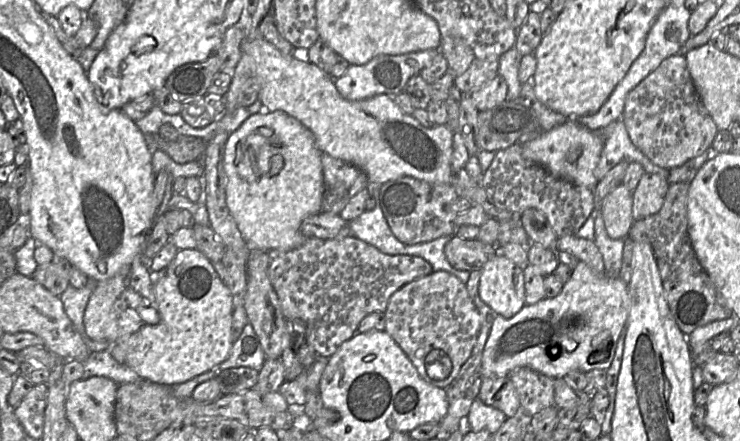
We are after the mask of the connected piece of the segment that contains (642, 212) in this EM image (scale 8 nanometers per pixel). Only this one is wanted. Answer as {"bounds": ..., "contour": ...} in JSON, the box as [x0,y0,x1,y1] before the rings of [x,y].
{"bounds":[632,173,669,221],"contour":[[[645,173],[641,177],[637,187],[632,191],[634,221],[643,220],[661,209],[669,185],[668,180],[658,174]]]}

